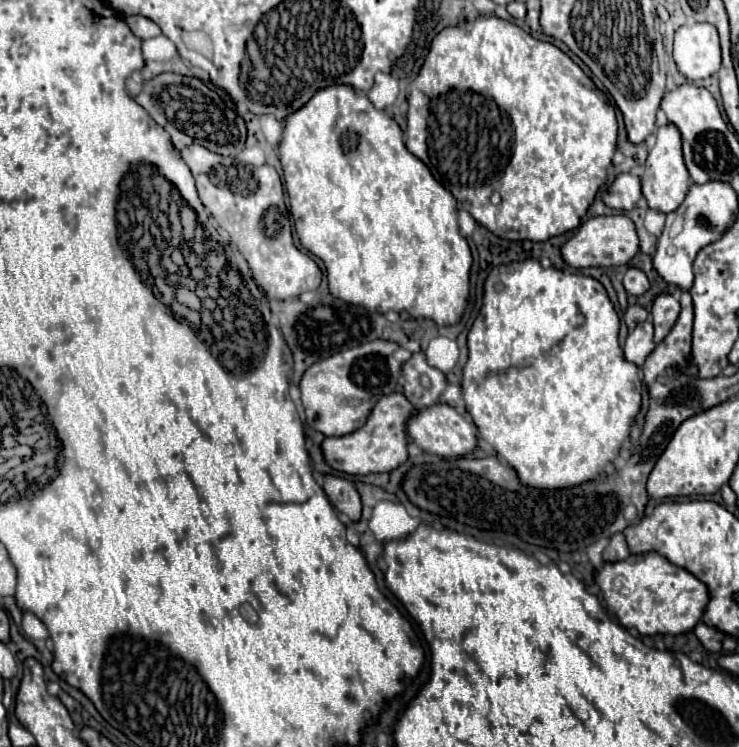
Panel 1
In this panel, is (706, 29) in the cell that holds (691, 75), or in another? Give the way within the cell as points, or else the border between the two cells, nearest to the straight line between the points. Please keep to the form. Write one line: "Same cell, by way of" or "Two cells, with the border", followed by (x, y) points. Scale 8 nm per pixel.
Same cell, by way of (696, 48)

